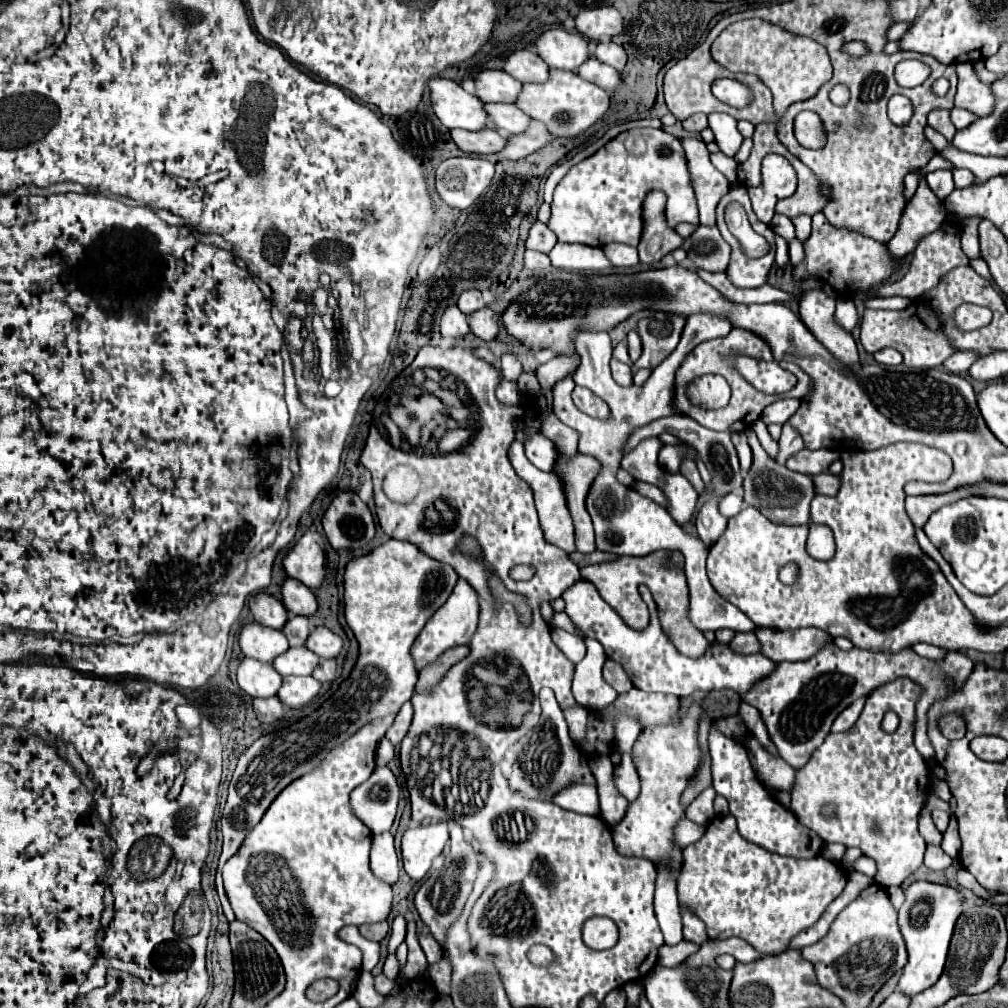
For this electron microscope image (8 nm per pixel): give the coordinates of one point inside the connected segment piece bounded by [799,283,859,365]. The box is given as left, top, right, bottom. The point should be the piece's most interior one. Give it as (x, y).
(817, 310)

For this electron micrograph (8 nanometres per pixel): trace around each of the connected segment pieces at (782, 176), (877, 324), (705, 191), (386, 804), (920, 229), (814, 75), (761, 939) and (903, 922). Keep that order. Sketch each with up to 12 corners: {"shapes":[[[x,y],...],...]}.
{"shapes":[[[781,155],[763,159],[761,187],[749,187],[752,209],[771,223],[775,203],[795,191],[797,175]],[[923,303],[867,311],[861,345],[893,347],[907,367],[941,367],[955,353]],[[699,137],[683,139],[703,225],[731,189]],[[389,767],[351,791],[353,815],[375,835],[389,831],[399,785]],[[921,177],[887,243],[897,257],[941,227],[947,209]],[[761,19],[729,25],[711,55],[757,75],[775,115],[831,79],[827,49]],[[715,816],[683,849],[679,903],[709,939],[787,951],[845,887]],[[915,881],[899,929],[909,961],[897,985],[913,997],[941,977],[963,895]]]}

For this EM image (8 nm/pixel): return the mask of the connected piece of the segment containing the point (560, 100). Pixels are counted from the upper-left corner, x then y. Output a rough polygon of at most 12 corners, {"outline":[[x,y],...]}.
{"outline":[[575,71],[523,83],[515,105],[555,137],[577,137],[609,93]]}

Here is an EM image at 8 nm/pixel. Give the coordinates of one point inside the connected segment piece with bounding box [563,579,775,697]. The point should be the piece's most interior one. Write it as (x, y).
(653, 664)

